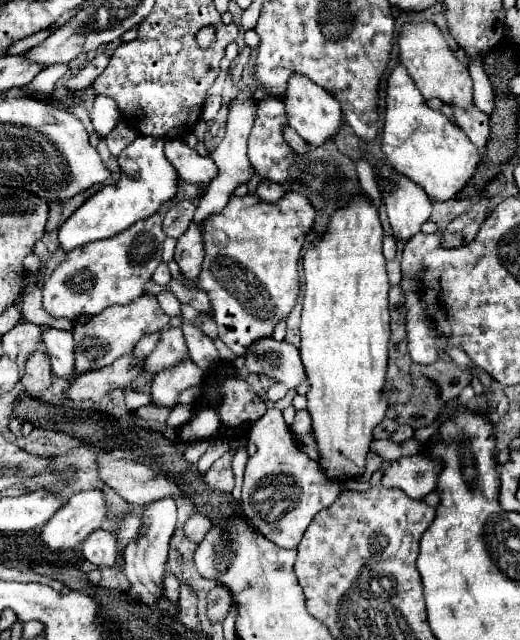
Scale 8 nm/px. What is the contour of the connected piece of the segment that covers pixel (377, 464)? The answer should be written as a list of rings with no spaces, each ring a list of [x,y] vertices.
[[[371,452],[371,454],[367,456],[367,472],[365,472],[365,476],[363,476],[363,478],[359,478],[359,482],[369,482],[371,474],[373,474],[375,470],[379,470],[379,468],[381,468],[381,464],[383,464],[383,458],[379,458],[379,456],[377,456],[377,452]]]

